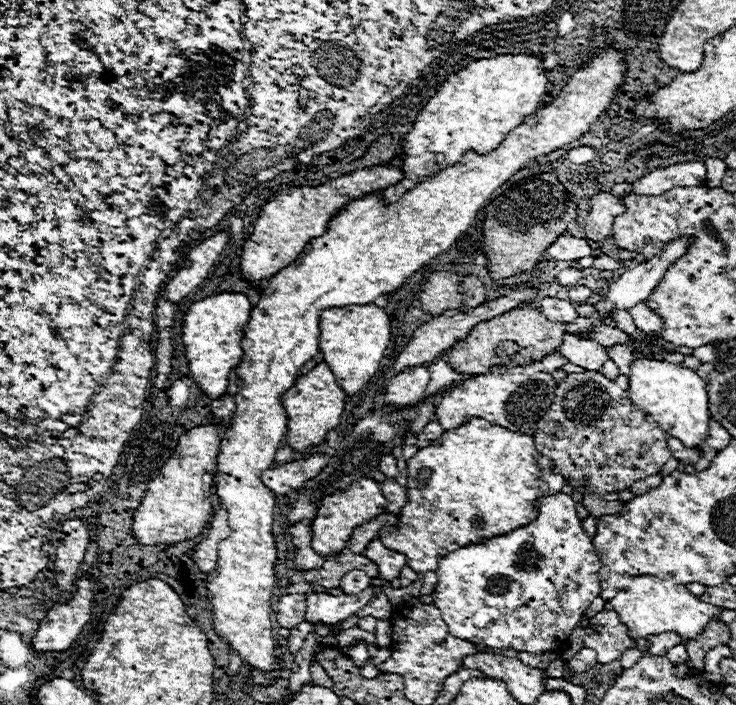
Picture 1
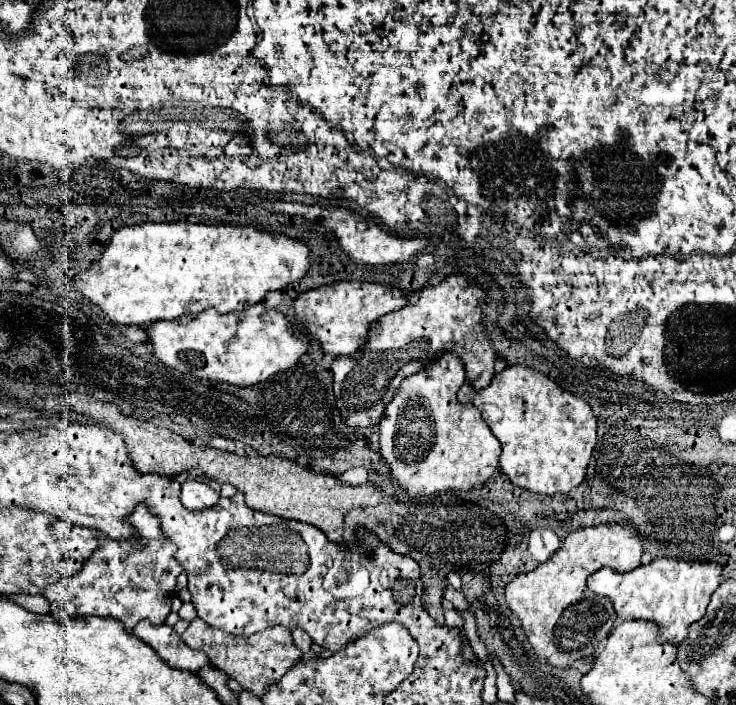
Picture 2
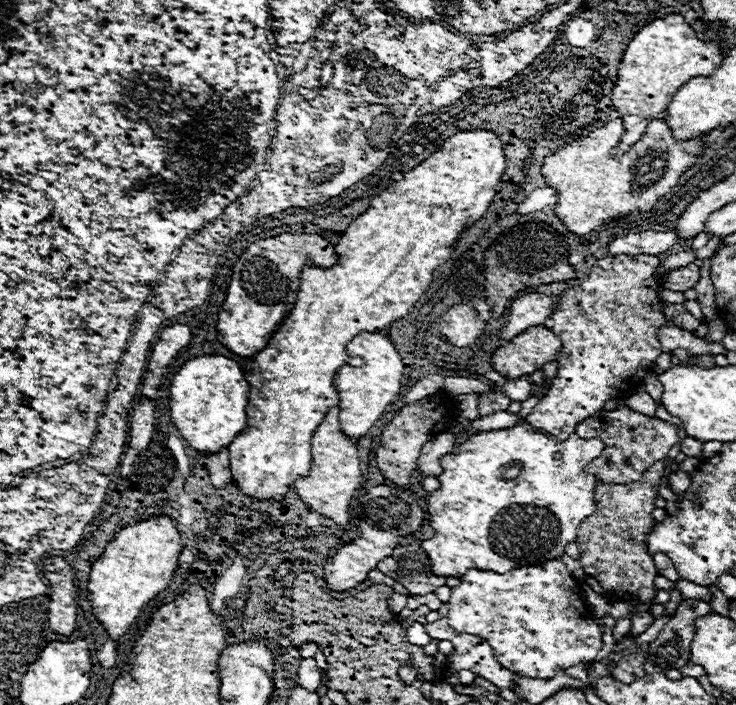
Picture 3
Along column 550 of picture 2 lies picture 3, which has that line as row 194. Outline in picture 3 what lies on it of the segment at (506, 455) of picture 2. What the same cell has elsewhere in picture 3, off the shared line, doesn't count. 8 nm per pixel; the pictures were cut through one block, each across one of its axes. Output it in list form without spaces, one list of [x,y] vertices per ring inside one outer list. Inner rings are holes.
[[[468,130],[468,132],[458,132],[454,134],[450,140],[444,142],[444,146],[434,152],[430,158],[426,158],[422,164],[418,164],[414,170],[406,172],[402,180],[394,182],[386,192],[382,192],[380,196],[376,196],[370,204],[370,208],[358,216],[356,220],[352,220],[352,224],[346,228],[346,232],[340,236],[338,244],[336,244],[336,254],[338,254],[338,262],[332,266],[332,268],[304,268],[300,272],[300,288],[298,288],[298,296],[296,296],[296,302],[294,302],[294,308],[290,310],[290,314],[282,320],[282,324],[278,326],[278,330],[272,334],[270,342],[266,344],[264,350],[260,350],[254,358],[252,358],[252,368],[250,372],[246,372],[246,380],[250,384],[250,398],[248,398],[248,408],[246,408],[246,430],[236,436],[234,444],[230,444],[230,470],[232,470],[232,480],[236,482],[238,490],[246,496],[250,496],[252,500],[276,500],[280,502],[286,492],[292,488],[292,484],[306,476],[310,472],[310,462],[312,462],[312,446],[310,446],[310,438],[314,434],[314,430],[318,428],[318,424],[322,422],[322,418],[326,416],[326,412],[332,408],[332,406],[338,406],[338,394],[336,394],[336,388],[332,384],[334,380],[334,374],[340,366],[344,366],[348,362],[348,356],[346,356],[346,344],[360,332],[380,332],[384,326],[396,322],[398,318],[404,318],[410,314],[412,306],[422,298],[422,294],[428,290],[428,286],[432,284],[432,274],[434,270],[448,262],[450,260],[450,254],[460,238],[460,234],[464,230],[468,230],[474,222],[478,222],[486,208],[490,206],[490,202],[494,200],[494,194],[496,194],[496,186],[498,186],[498,180],[502,176],[506,168],[506,158],[504,158],[504,150],[502,150],[502,142],[498,136],[494,136],[492,132],[484,132],[484,130]]]

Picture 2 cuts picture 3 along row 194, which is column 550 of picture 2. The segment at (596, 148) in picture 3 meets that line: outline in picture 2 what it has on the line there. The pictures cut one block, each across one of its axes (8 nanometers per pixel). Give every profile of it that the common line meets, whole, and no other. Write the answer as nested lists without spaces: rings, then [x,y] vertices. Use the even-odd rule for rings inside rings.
[[[598,524],[570,532],[548,562],[532,572],[518,574],[506,586],[506,600],[510,610],[522,620],[536,656],[558,668],[570,668],[574,660],[594,656],[604,646],[612,626],[616,626],[616,612],[610,598],[588,590],[586,578],[604,566],[616,572],[630,572],[640,564],[642,542],[634,534],[620,524]]]

